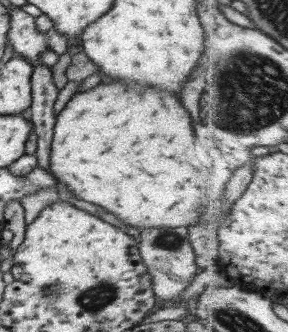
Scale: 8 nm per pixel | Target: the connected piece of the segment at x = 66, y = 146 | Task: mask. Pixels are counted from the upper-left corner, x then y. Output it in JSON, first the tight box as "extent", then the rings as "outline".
{"extent":[49,81,205,231],"outline":[[[107,81],[72,95],[54,116],[49,169],[55,179],[73,191],[71,197],[99,205],[139,231],[151,227],[185,227],[195,223],[197,213],[203,211],[205,197],[189,175],[193,167],[181,163],[181,151],[193,151],[193,129],[177,97],[147,85]]]}

